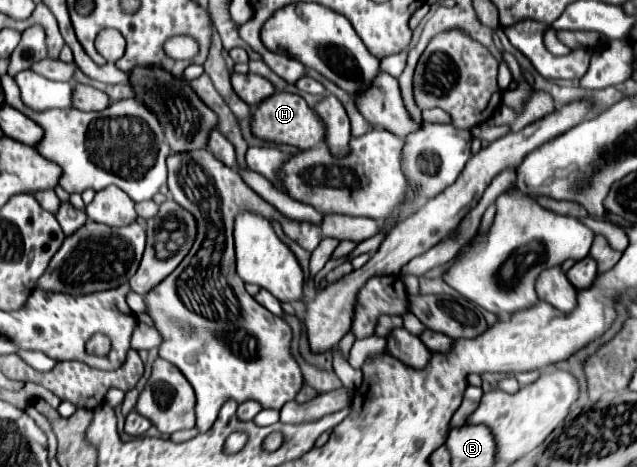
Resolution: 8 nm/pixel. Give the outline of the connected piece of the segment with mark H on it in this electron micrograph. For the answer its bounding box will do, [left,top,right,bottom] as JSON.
[251,92,325,150]

